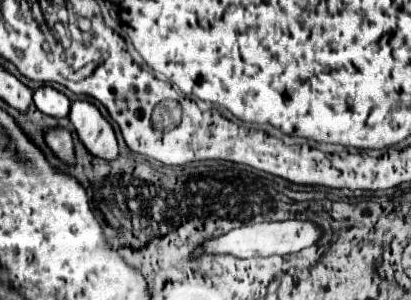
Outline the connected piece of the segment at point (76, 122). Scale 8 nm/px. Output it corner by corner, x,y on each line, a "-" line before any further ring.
77,100
71,104
69,112
71,124
75,126
75,132
83,146
97,158
103,160
115,160
117,150
117,138
113,132
113,126
101,116
101,112
87,100

